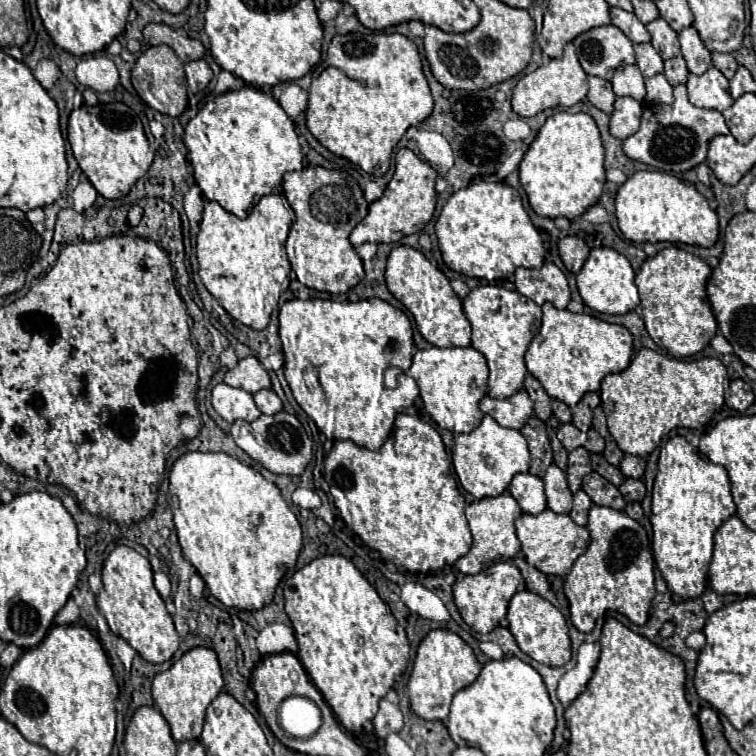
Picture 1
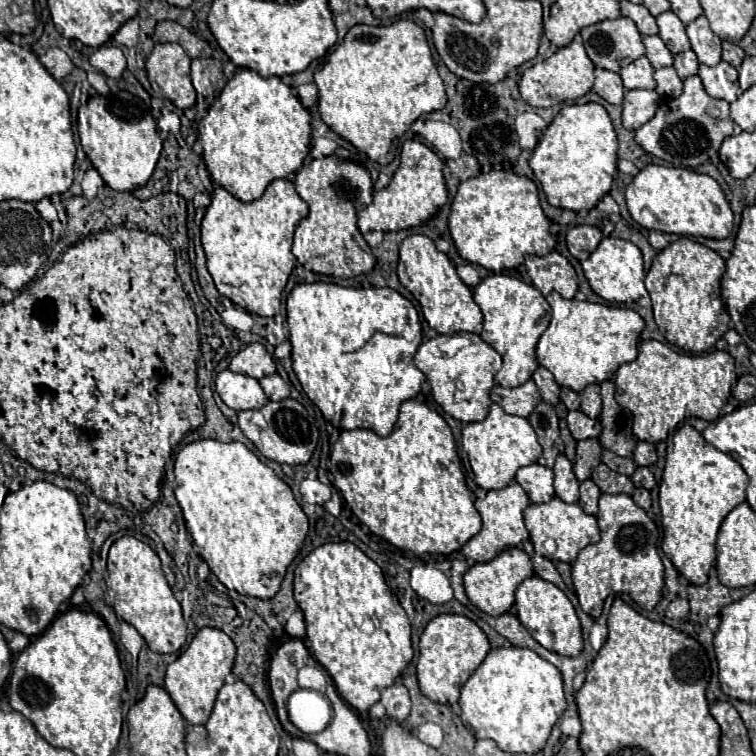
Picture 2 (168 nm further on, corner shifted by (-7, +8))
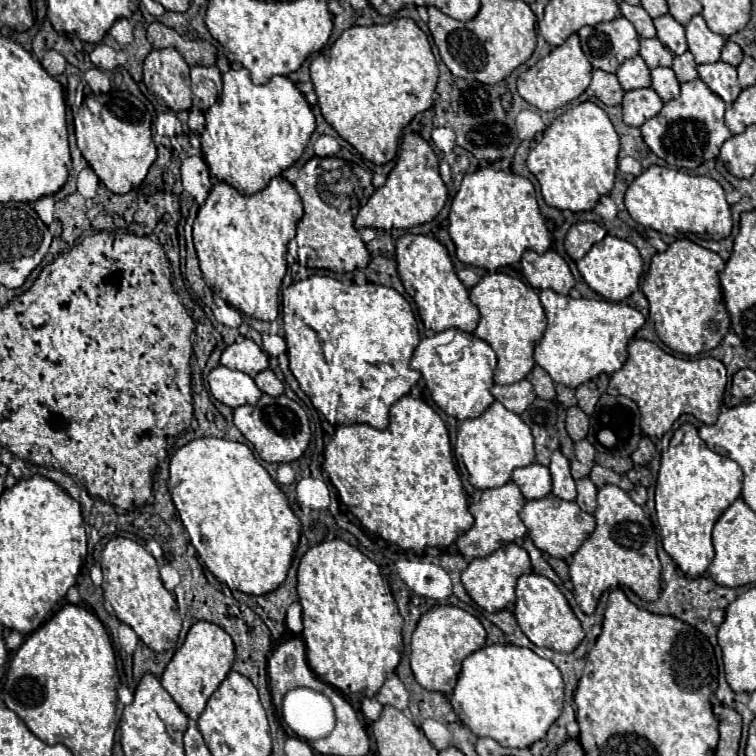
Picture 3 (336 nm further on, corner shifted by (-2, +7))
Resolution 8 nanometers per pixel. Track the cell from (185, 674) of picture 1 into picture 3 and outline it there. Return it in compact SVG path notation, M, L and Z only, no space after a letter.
M198 621L188 631L184 645L174 653L172 661L166 665L160 681L162 687L172 695L176 705L188 715L188 719L196 721L206 709L210 695L230 673L232 663L234 663L234 643L230 635L214 623Z

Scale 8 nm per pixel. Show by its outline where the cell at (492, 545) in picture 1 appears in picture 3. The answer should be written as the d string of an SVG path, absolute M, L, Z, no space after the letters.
M508 481L502 487L494 487L494 489L486 489L480 497L478 503L470 505L470 513L474 515L474 525L470 531L466 531L458 541L458 551L466 557L488 557L494 551L498 551L502 545L506 543L514 543L516 539L522 539L526 535L526 527L520 521L518 513L524 507L526 499L522 497L520 489L516 483Z

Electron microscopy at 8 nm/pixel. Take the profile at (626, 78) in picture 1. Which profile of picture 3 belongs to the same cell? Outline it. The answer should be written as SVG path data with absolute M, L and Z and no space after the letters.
M640 55L624 61L622 67L618 69L616 77L624 91L638 89L638 87L650 87L650 69L646 67L646 63Z

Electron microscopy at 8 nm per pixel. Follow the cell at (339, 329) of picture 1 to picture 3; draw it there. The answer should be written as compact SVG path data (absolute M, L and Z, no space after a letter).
M312 275L282 291L282 320L290 371L330 425L366 423L374 429L386 429L392 403L408 395L420 379L420 373L408 365L420 343L410 303L392 287L374 283L344 285L332 277Z

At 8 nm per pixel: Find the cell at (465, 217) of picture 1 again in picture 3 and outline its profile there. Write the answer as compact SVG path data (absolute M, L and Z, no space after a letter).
M478 169L462 179L458 193L450 203L448 233L456 245L456 255L462 263L494 271L520 261L524 251L544 253L550 249L546 221L536 203L534 185L510 171Z

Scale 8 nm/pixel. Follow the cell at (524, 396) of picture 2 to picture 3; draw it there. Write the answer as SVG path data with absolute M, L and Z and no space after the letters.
M522 379L512 385L494 385L490 391L496 401L500 401L508 411L514 411L516 415L520 415L536 399L536 393L528 379Z

